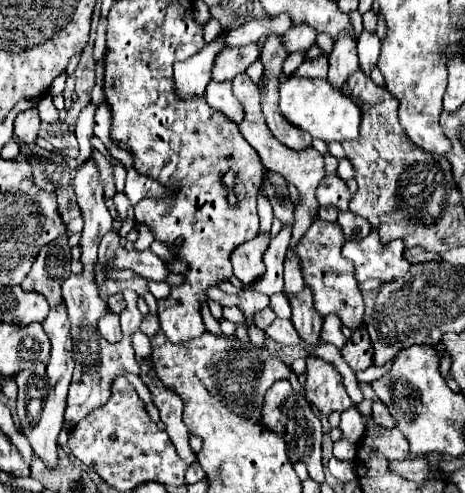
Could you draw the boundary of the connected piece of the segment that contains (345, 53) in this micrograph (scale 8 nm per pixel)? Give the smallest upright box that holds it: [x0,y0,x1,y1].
[328,32,358,86]

